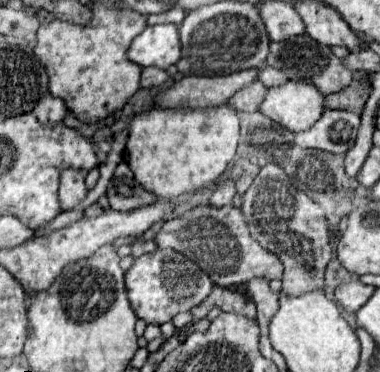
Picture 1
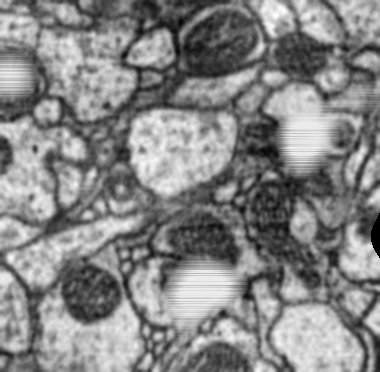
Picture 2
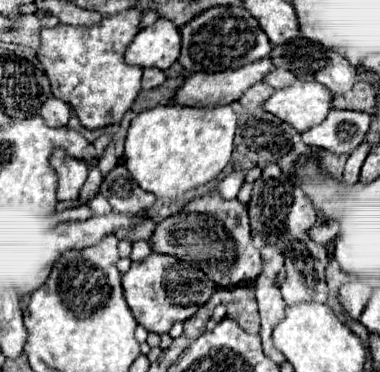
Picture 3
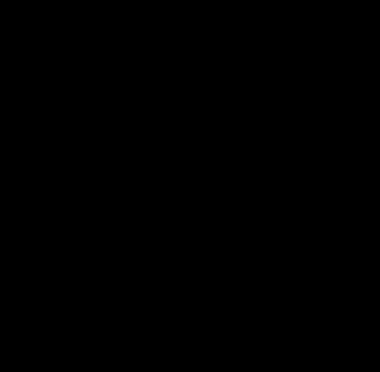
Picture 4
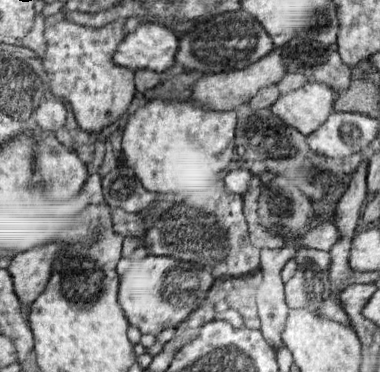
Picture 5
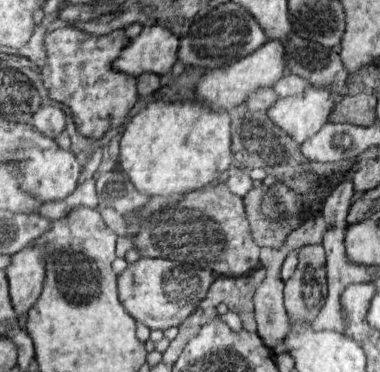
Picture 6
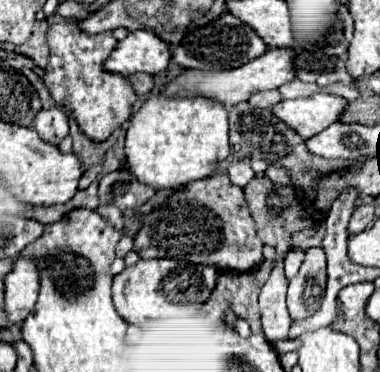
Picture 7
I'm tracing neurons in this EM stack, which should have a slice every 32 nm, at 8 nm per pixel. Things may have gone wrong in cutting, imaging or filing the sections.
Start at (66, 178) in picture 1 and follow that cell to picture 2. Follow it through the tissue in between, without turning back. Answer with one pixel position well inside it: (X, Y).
(70, 190)

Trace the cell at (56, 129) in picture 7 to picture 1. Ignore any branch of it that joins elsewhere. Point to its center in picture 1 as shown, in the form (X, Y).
(51, 111)

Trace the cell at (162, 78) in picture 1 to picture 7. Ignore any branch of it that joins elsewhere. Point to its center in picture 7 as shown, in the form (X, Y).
(142, 83)

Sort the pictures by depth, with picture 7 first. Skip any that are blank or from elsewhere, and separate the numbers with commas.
7, 6, 5, 3, 2, 1

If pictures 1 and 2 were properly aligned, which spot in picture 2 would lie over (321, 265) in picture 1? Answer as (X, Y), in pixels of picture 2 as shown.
(320, 271)

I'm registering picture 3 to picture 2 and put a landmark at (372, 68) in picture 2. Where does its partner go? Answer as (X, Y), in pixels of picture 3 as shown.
(377, 68)

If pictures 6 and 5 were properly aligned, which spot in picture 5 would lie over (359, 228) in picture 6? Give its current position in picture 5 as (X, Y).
(367, 238)

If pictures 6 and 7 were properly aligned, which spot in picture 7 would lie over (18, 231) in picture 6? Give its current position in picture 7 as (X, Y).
(17, 236)

